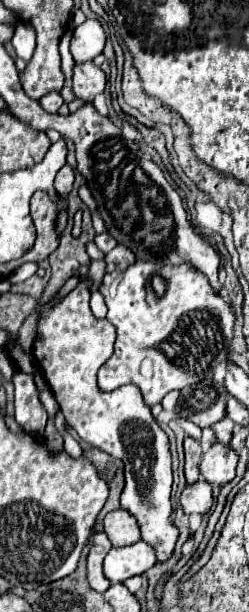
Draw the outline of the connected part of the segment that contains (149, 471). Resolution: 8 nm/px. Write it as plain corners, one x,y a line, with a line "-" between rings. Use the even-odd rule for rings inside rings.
82,282
58,306
42,310
34,356
44,370
44,378
54,392
68,426
72,426
90,446
124,462
126,486
122,490
122,508
138,520
142,540
156,550
158,562
166,562
180,536
178,526
172,522
172,462
168,436
156,424
144,400
140,400
136,386
120,386
112,392
98,390
96,372
112,356
116,330
108,320
92,316
88,300
90,286
88,282

